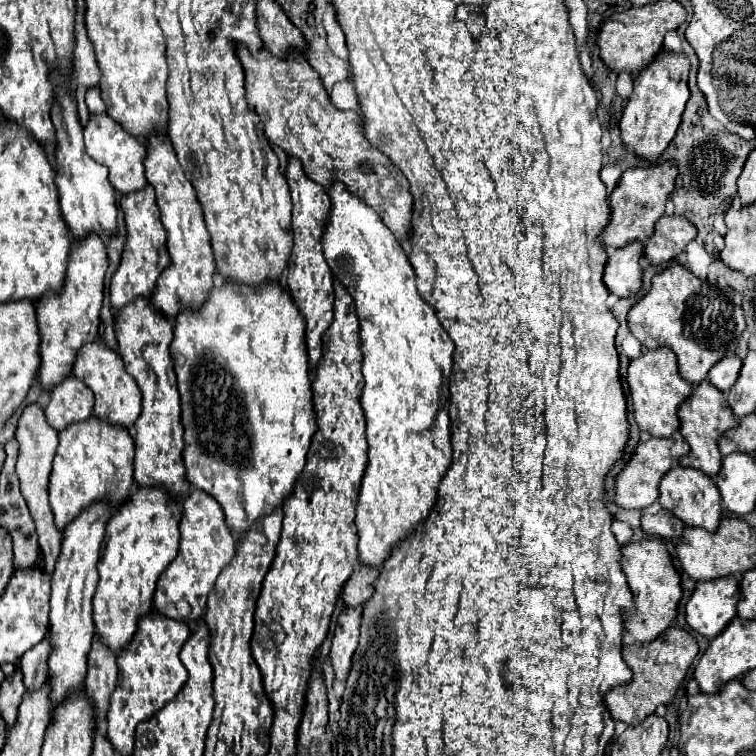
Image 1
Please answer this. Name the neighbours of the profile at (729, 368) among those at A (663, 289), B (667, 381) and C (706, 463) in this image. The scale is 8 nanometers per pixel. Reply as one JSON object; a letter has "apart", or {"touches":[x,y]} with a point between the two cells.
{"A":{"touches":[717,362]},"B":"apart","C":{"touches":[715,386]}}

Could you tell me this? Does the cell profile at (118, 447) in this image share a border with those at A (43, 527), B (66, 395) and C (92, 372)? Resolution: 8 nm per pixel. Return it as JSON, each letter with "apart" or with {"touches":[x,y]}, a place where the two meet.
{"A":{"touches":[48,485]},"B":{"touches":[75,422]},"C":{"touches":[111,422]}}

